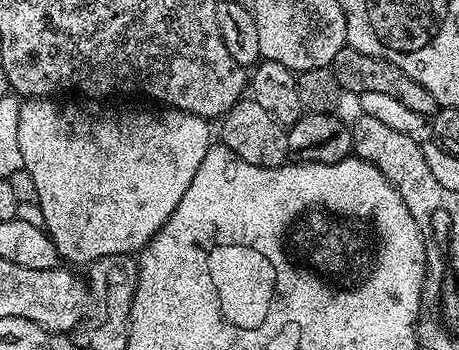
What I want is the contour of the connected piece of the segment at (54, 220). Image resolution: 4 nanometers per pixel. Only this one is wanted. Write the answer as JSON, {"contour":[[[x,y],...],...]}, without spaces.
{"contour":[[[27,99],[20,104],[17,119],[17,139],[21,142],[23,168],[33,175],[33,183],[37,183],[38,205],[45,215],[45,228],[51,242],[57,247],[60,258],[72,266],[90,266],[92,261],[102,257],[122,258],[122,253],[134,254],[151,242],[155,232],[167,222],[169,215],[181,203],[181,195],[189,191],[189,183],[193,183],[193,175],[197,175],[197,167],[201,167],[201,159],[211,150],[213,138],[208,118],[198,117],[180,109],[160,108],[160,113],[122,113],[119,109],[94,109],[91,105],[58,105],[55,99]]]}

